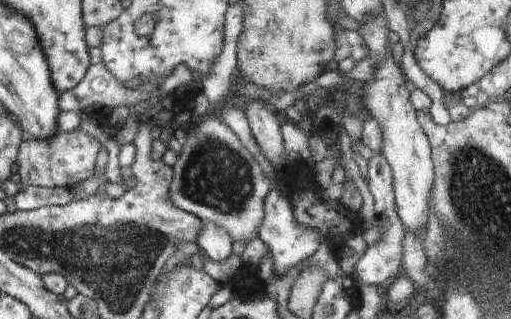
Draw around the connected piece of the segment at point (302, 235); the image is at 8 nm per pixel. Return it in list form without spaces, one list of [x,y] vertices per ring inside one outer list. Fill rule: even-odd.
[[[273,186],[266,195],[263,204],[264,216],[257,236],[273,254],[273,268],[278,275],[294,268],[299,262],[310,259],[320,246],[324,237],[317,231],[300,226],[292,216],[292,201],[278,187]]]

